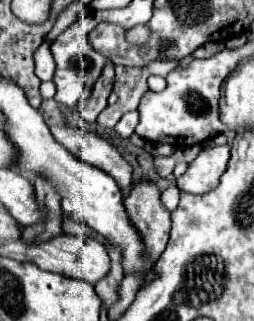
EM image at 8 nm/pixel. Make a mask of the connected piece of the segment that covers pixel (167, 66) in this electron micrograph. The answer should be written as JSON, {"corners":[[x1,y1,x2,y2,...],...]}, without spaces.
{"corners":[[155,60,143,68,127,68,127,66,115,66,115,82,113,82,113,92,119,96,119,100,113,106,107,106,99,118,97,124,105,128,113,128,119,118,129,112,137,110,141,96,147,92,147,76,157,74,157,72,171,72,179,60]]}

